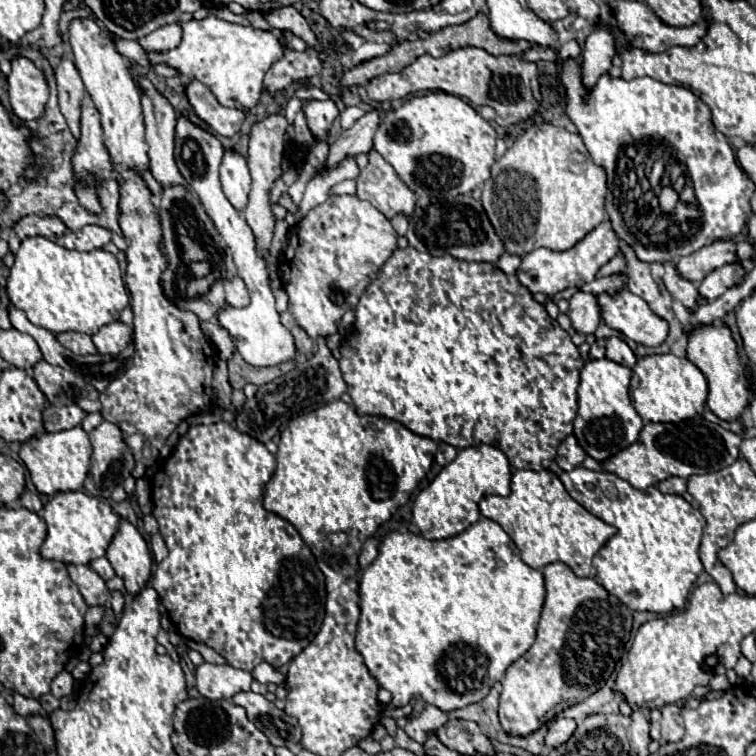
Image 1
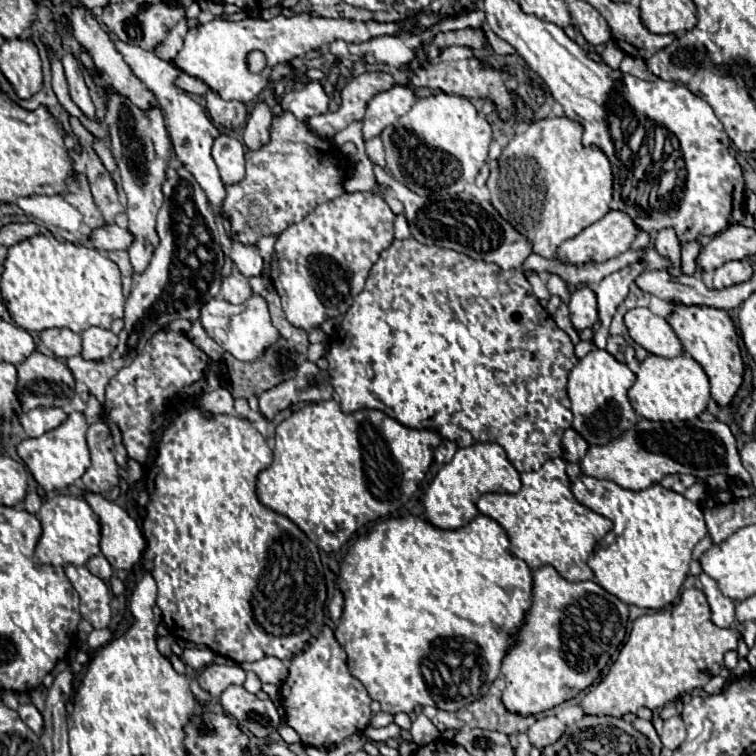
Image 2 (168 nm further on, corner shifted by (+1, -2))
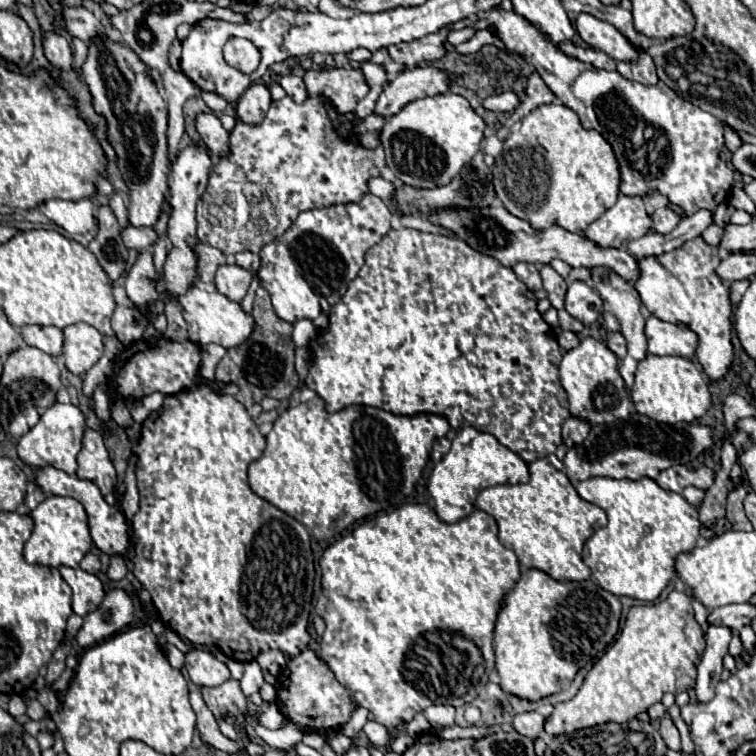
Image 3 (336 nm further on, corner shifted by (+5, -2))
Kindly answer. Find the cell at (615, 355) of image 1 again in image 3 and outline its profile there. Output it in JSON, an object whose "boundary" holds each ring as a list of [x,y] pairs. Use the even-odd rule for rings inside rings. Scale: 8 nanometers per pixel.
{"boundary":[[[610,333],[606,339],[606,345],[610,347],[610,351],[614,351],[620,359],[626,357],[626,339],[622,333]]]}

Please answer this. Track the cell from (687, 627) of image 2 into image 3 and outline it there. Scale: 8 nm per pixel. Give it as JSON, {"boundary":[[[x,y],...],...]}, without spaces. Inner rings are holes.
{"boundary":[[[670,591],[662,601],[632,605],[616,641],[592,665],[576,697],[554,705],[544,731],[550,737],[556,737],[610,721],[632,721],[638,713],[644,713],[650,705],[658,703],[664,693],[676,695],[694,687],[698,655],[702,655],[704,647],[706,641],[686,593]]]}

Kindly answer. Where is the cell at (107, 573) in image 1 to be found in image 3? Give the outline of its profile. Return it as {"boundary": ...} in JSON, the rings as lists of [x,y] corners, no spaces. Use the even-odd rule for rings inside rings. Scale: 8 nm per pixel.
{"boundary":[[[86,553],[84,559],[80,561],[80,567],[84,571],[90,571],[90,573],[98,573],[100,571],[100,559],[94,555],[94,553]]]}

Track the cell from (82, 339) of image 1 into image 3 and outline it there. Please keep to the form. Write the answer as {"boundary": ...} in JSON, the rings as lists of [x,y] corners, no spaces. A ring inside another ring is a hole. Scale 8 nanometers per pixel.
{"boundary":[[[26,325],[20,329],[24,341],[40,351],[58,357],[62,353],[62,329],[44,327],[44,325]]]}

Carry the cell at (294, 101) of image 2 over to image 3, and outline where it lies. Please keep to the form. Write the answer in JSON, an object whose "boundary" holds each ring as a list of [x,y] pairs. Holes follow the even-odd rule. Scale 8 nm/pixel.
{"boundary":[[[286,75],[286,77],[282,77],[278,83],[280,83],[280,87],[286,91],[286,95],[292,97],[296,103],[302,103],[302,101],[308,97],[308,91],[306,91],[306,87],[304,87],[302,77]]]}

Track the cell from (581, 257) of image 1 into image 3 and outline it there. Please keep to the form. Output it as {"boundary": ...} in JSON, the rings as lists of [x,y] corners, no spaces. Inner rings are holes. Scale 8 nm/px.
{"boundary":[[[620,193],[616,205],[588,225],[586,237],[594,239],[598,247],[620,247],[622,241],[634,241],[650,229],[652,217],[646,213],[644,199]]]}

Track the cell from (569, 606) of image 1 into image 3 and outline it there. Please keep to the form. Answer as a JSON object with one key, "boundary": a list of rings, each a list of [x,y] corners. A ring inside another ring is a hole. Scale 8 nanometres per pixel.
{"boundary":[[[524,569],[514,587],[504,595],[496,629],[494,629],[494,651],[496,671],[500,675],[500,687],[522,699],[538,701],[542,697],[560,693],[574,675],[590,663],[594,657],[604,653],[618,631],[620,601],[610,591],[602,589],[592,579],[588,581],[554,581],[550,575],[538,569]]]}

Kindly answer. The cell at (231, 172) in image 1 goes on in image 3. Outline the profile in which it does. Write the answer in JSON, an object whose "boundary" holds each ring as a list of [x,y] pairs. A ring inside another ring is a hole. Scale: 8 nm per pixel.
{"boundary":[[[198,113],[196,115],[196,129],[204,141],[204,145],[216,153],[226,155],[226,143],[228,143],[228,131],[222,127],[220,119],[214,113]]]}

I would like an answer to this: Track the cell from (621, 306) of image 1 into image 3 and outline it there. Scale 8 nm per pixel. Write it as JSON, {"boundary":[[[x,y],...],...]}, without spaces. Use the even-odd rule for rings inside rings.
{"boundary":[[[648,317],[646,321],[646,337],[648,337],[648,351],[652,355],[680,355],[686,359],[696,359],[698,335],[674,323],[660,321],[656,317]]]}

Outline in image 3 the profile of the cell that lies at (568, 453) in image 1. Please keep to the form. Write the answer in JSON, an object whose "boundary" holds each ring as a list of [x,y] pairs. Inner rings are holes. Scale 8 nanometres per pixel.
{"boundary":[[[570,415],[570,417],[564,421],[564,427],[562,427],[564,445],[574,447],[574,445],[582,443],[582,441],[586,439],[588,431],[590,431],[590,423],[588,423],[586,419],[582,419],[582,417],[572,417],[572,415]]]}

